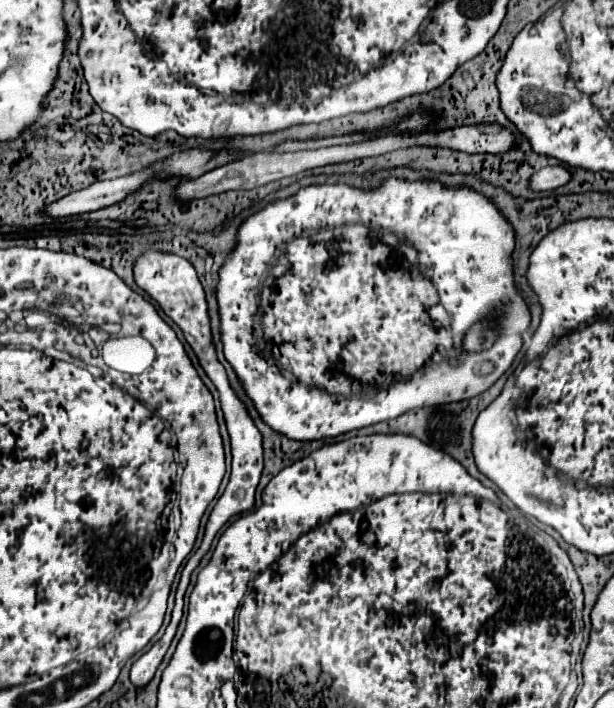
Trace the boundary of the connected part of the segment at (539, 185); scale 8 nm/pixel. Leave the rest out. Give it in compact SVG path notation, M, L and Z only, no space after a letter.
M548 166L530 178L530 188L532 190L556 190L568 184L570 178L572 174L564 166Z

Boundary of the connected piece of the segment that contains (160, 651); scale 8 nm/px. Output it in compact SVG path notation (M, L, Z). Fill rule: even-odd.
M174 616L172 622L170 622L170 626L166 628L164 636L162 636L146 654L142 654L142 656L132 664L132 668L130 668L130 680L132 680L132 684L136 684L136 688L144 688L144 684L148 684L148 682L154 678L154 672L156 672L156 668L160 666L160 662L162 662L162 658L164 658L170 642L172 642L172 638L174 638L174 634L176 634L178 620L180 620L180 618Z

